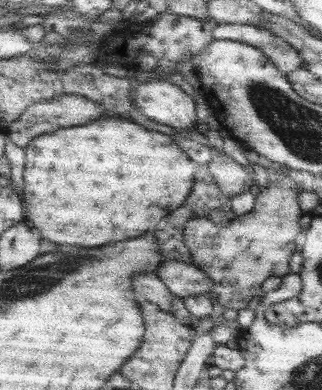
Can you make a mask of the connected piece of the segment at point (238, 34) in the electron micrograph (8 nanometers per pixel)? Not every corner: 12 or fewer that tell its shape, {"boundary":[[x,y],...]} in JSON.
{"boundary":[[221,23],[215,41],[261,49],[287,75],[303,57],[263,27]]}

